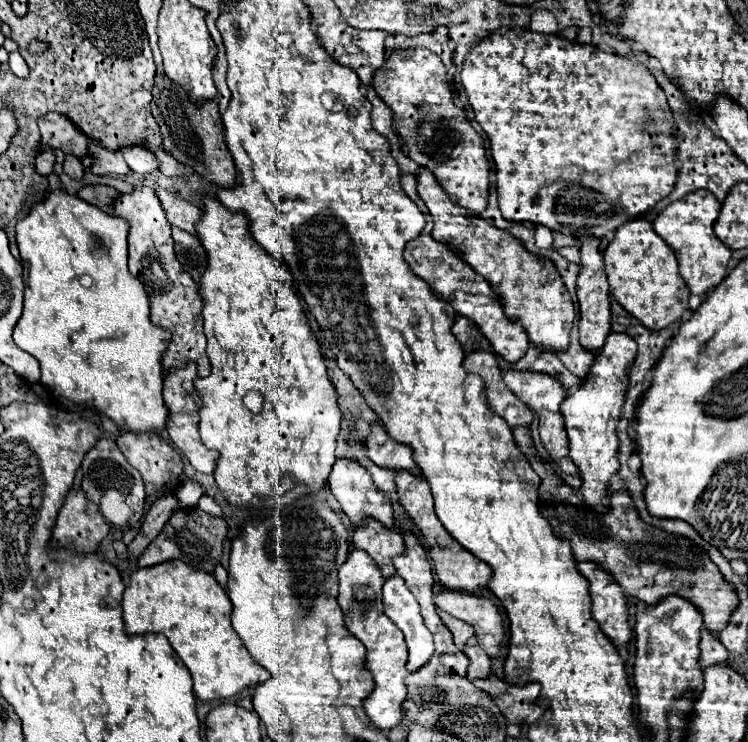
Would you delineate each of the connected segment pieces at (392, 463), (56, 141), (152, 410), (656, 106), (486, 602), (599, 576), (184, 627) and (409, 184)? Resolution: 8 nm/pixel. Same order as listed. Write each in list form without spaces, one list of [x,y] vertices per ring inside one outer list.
[[[375,424],[371,428],[371,434],[363,440],[367,446],[367,456],[381,468],[387,470],[407,470],[407,472],[419,472],[417,464],[413,462],[411,448],[397,444],[395,440],[389,438],[389,434],[383,430],[383,426]]]
[[[49,112],[39,120],[39,130],[41,130],[41,146],[43,148],[59,148],[65,154],[73,154],[77,158],[87,156],[87,144],[89,138],[67,120],[63,114]]]
[[[61,190],[51,192],[49,198],[37,206],[31,208],[29,216],[25,216],[21,222],[15,226],[17,230],[17,246],[21,252],[21,264],[23,264],[23,278],[25,278],[25,308],[23,316],[19,318],[15,330],[13,330],[13,340],[15,344],[35,356],[41,364],[41,384],[43,388],[55,396],[55,398],[65,398],[77,406],[83,406],[83,410],[93,410],[95,414],[103,414],[111,418],[121,430],[133,432],[133,434],[145,434],[145,432],[161,432],[167,426],[169,420],[169,410],[163,402],[161,390],[163,390],[163,368],[161,368],[161,358],[171,342],[171,332],[155,326],[149,318],[149,298],[139,280],[131,276],[127,270],[127,222],[119,216],[111,216],[97,206],[89,206],[85,200],[77,196],[69,196]]]
[[[509,30],[505,34],[489,34],[471,52],[465,56],[461,82],[467,92],[469,104],[475,110],[475,120],[487,134],[491,142],[491,156],[495,160],[497,170],[497,194],[499,194],[499,208],[503,218],[513,222],[533,222],[543,224],[551,230],[569,234],[569,236],[583,236],[591,234],[603,238],[607,232],[615,232],[627,220],[647,212],[653,208],[661,198],[665,198],[677,180],[677,136],[675,136],[675,118],[667,106],[665,92],[651,76],[651,72],[639,64],[633,56],[621,56],[615,52],[605,52],[593,44],[579,44],[567,40],[559,34],[539,34],[533,30]]]
[[[443,590],[435,596],[435,606],[471,624],[479,646],[491,658],[499,656],[501,648],[505,646],[505,622],[499,608],[489,598],[459,590]]]
[[[579,562],[577,568],[589,580],[591,614],[599,622],[603,634],[609,636],[617,648],[629,646],[633,630],[627,622],[629,612],[625,592],[619,588],[619,584],[615,584],[613,576],[595,562]]]
[[[181,560],[163,562],[159,566],[149,568],[137,568],[129,576],[129,584],[123,592],[123,622],[127,634],[165,634],[171,642],[177,656],[185,662],[193,676],[193,690],[199,700],[211,702],[211,700],[225,700],[233,698],[239,692],[253,688],[257,684],[263,684],[269,680],[267,668],[259,666],[253,656],[247,652],[243,642],[239,640],[237,632],[231,626],[231,600],[227,592],[215,582],[215,578],[207,572],[199,572]]]
[[[403,174],[403,176],[401,176],[401,186],[403,186],[403,190],[407,192],[407,196],[427,214],[427,206],[425,206],[425,202],[421,200],[421,196],[417,194],[417,178],[415,178],[413,174]]]

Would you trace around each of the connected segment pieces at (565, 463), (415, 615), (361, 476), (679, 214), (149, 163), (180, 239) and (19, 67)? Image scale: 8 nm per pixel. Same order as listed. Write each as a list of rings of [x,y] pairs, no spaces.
[[[505,370],[503,374],[503,380],[507,384],[507,388],[511,388],[519,400],[523,400],[523,404],[527,404],[537,416],[539,416],[539,434],[541,434],[541,442],[543,446],[547,448],[547,452],[551,454],[551,458],[559,464],[559,468],[565,472],[565,474],[577,474],[577,466],[575,462],[571,460],[569,456],[569,438],[567,438],[567,432],[565,432],[565,424],[563,424],[563,416],[559,412],[559,404],[565,400],[565,390],[561,388],[561,384],[543,374],[543,372],[533,372],[533,370]]]
[[[397,574],[385,580],[383,604],[385,604],[385,614],[403,632],[405,642],[409,646],[407,670],[417,672],[435,654],[435,644],[431,632],[423,622],[415,596],[405,588],[403,578],[399,578]]]
[[[339,458],[333,464],[333,470],[329,474],[329,488],[333,492],[333,496],[339,500],[343,512],[349,516],[351,524],[357,526],[361,524],[363,518],[373,518],[379,520],[381,524],[385,524],[387,528],[393,528],[393,508],[391,508],[391,500],[389,496],[385,496],[371,480],[371,474],[357,462],[357,460],[349,460],[349,458]]]
[[[697,190],[669,204],[653,222],[655,232],[675,250],[679,258],[679,272],[687,282],[691,294],[697,294],[697,296],[711,292],[727,276],[731,248],[727,248],[713,232],[713,224],[719,216],[719,208],[721,204],[711,192]]]
[[[129,146],[121,149],[125,162],[129,164],[129,168],[133,172],[139,172],[139,174],[147,174],[147,172],[153,172],[159,168],[159,162],[157,162],[157,156],[150,150],[142,146]]]
[[[173,226],[173,240],[175,240],[175,254],[179,256],[179,262],[193,276],[193,280],[199,282],[201,274],[207,270],[207,252],[201,240],[193,234],[179,230],[177,226]]]
[[[11,52],[9,54],[9,68],[19,76],[19,78],[27,78],[29,76],[29,66],[23,60],[23,56],[19,52]]]

